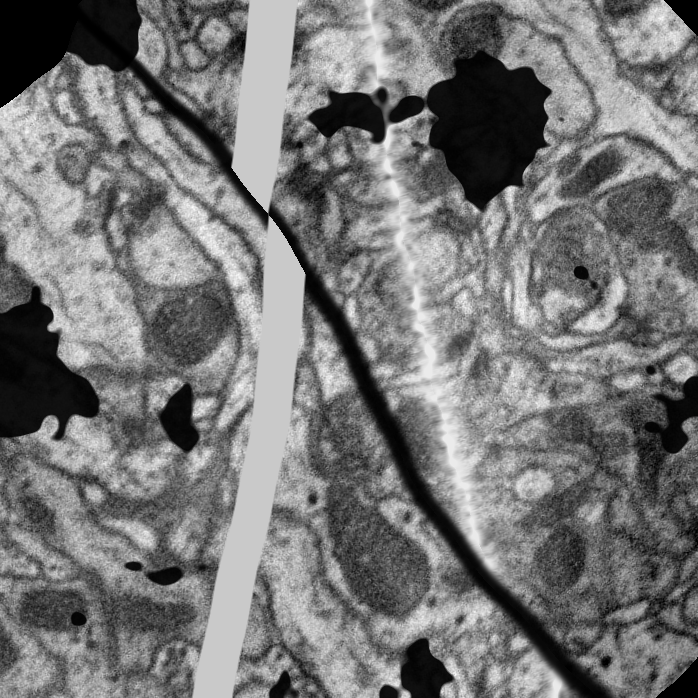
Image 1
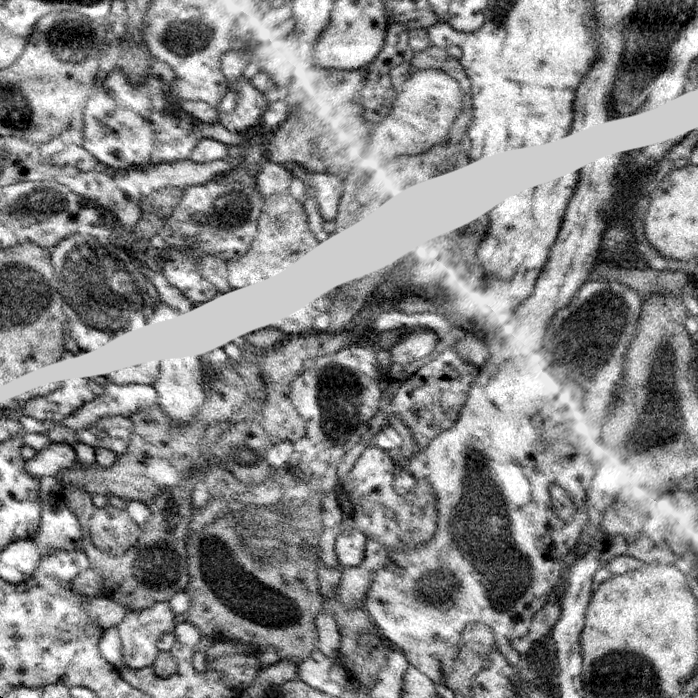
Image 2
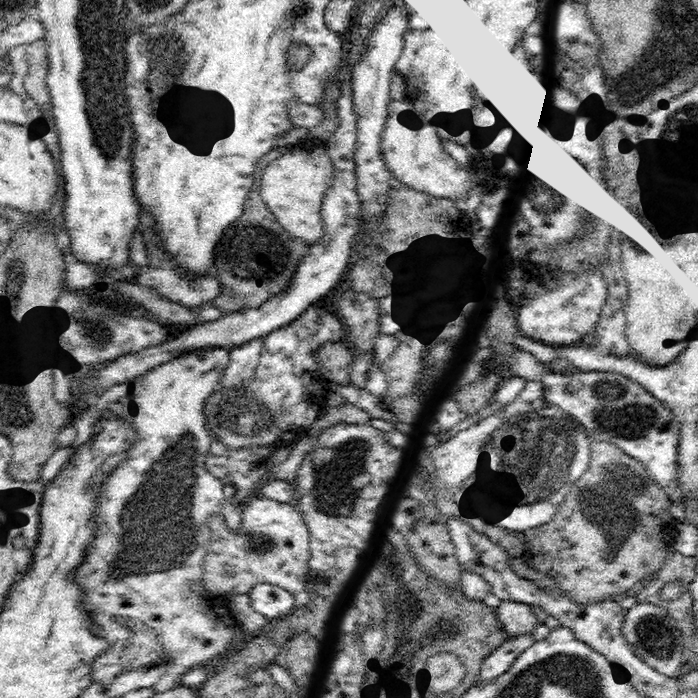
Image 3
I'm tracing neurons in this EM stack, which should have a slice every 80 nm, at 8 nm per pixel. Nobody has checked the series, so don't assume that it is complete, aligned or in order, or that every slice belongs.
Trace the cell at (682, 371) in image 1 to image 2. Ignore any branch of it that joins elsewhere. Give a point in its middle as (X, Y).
(60, 457)

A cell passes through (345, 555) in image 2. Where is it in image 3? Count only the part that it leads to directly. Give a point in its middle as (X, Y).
(269, 602)

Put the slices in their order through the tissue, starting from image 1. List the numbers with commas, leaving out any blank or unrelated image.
1, 3, 2

